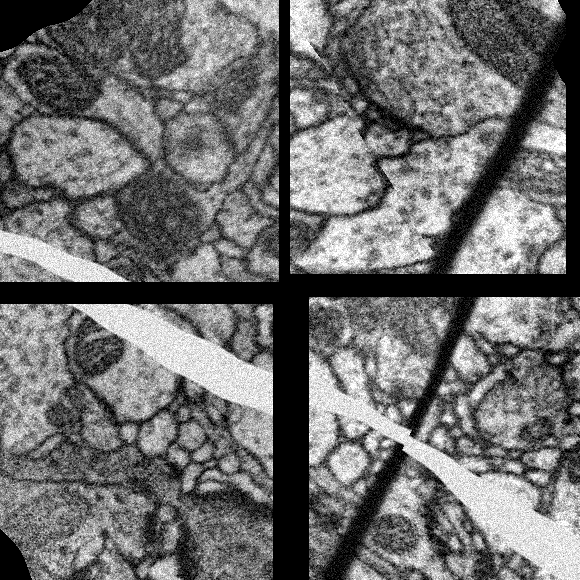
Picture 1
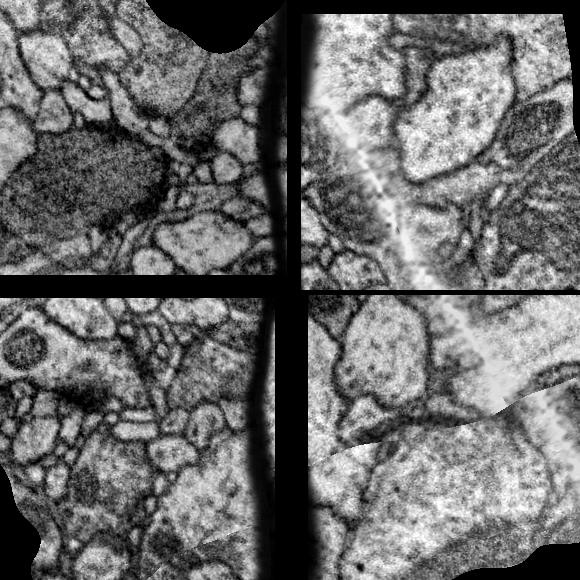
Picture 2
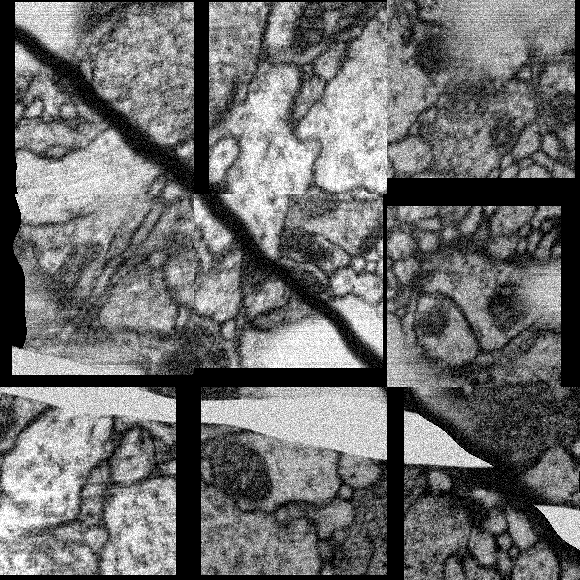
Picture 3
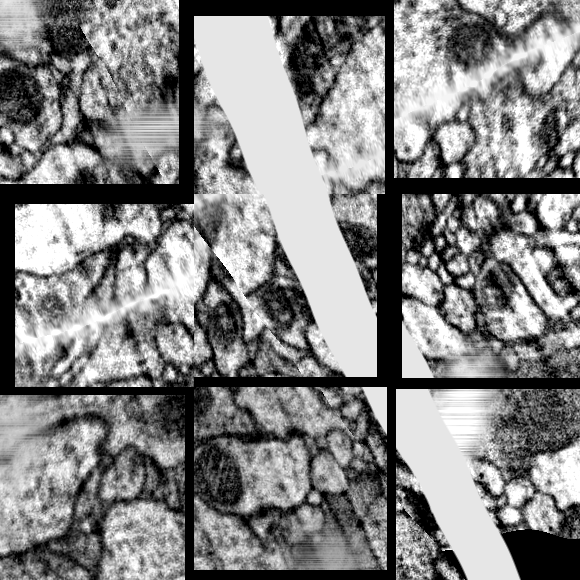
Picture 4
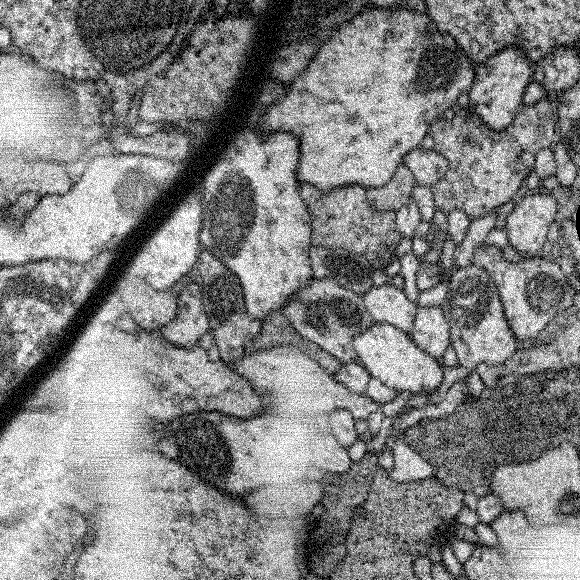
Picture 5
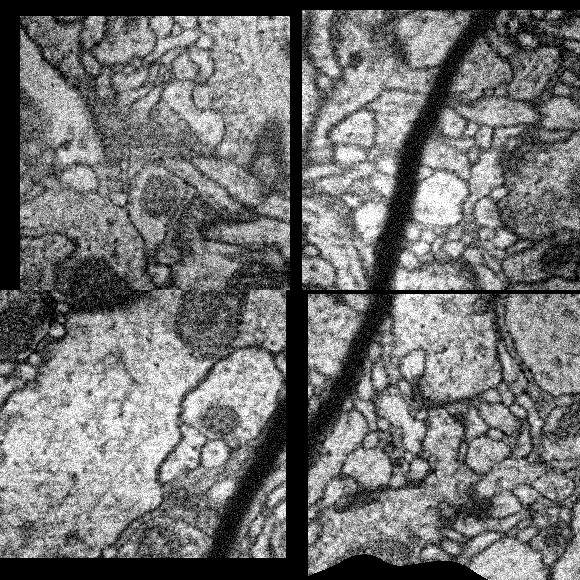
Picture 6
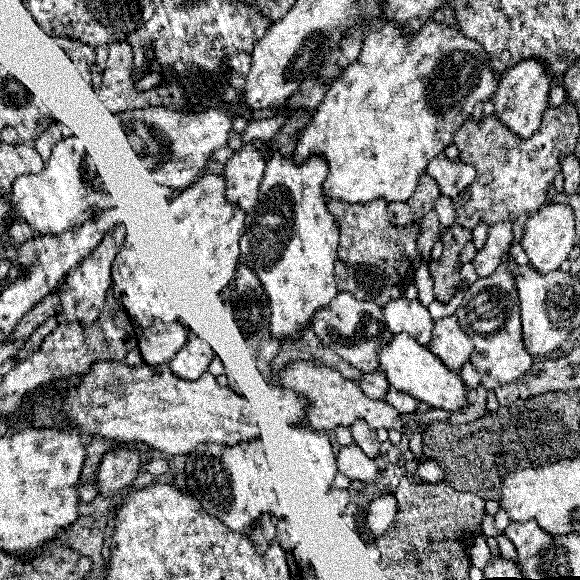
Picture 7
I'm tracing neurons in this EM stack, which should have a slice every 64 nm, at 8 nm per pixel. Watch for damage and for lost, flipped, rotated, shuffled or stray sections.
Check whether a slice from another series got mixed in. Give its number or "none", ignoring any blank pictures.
6

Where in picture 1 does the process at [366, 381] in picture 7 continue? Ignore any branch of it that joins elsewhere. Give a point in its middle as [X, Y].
[214, 405]

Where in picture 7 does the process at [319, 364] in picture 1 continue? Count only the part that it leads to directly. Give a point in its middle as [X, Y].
[412, 369]

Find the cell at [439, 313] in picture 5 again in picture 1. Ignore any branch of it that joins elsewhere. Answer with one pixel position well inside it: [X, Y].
[348, 463]

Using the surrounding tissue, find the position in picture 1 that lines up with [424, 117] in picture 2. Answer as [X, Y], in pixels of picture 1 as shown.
[75, 180]

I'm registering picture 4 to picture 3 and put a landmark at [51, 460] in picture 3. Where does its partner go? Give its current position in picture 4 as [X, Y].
[44, 471]

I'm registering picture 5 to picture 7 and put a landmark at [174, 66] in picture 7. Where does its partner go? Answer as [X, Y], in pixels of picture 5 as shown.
[191, 107]

